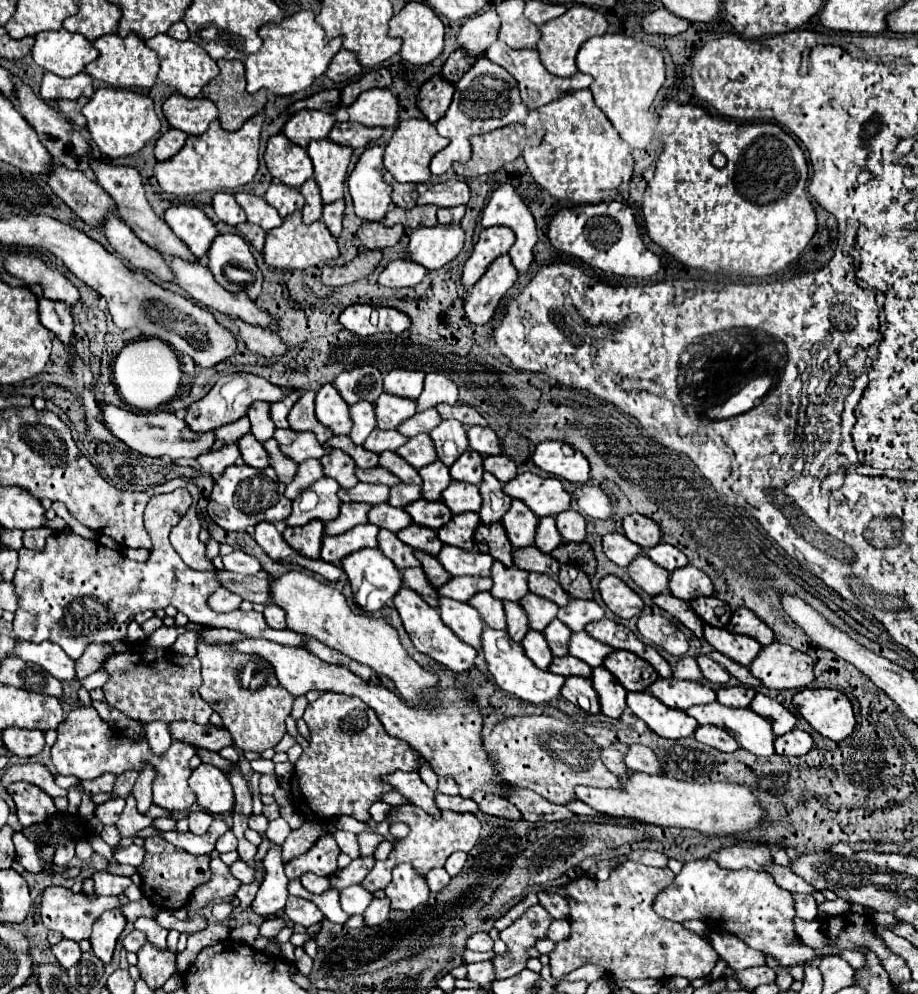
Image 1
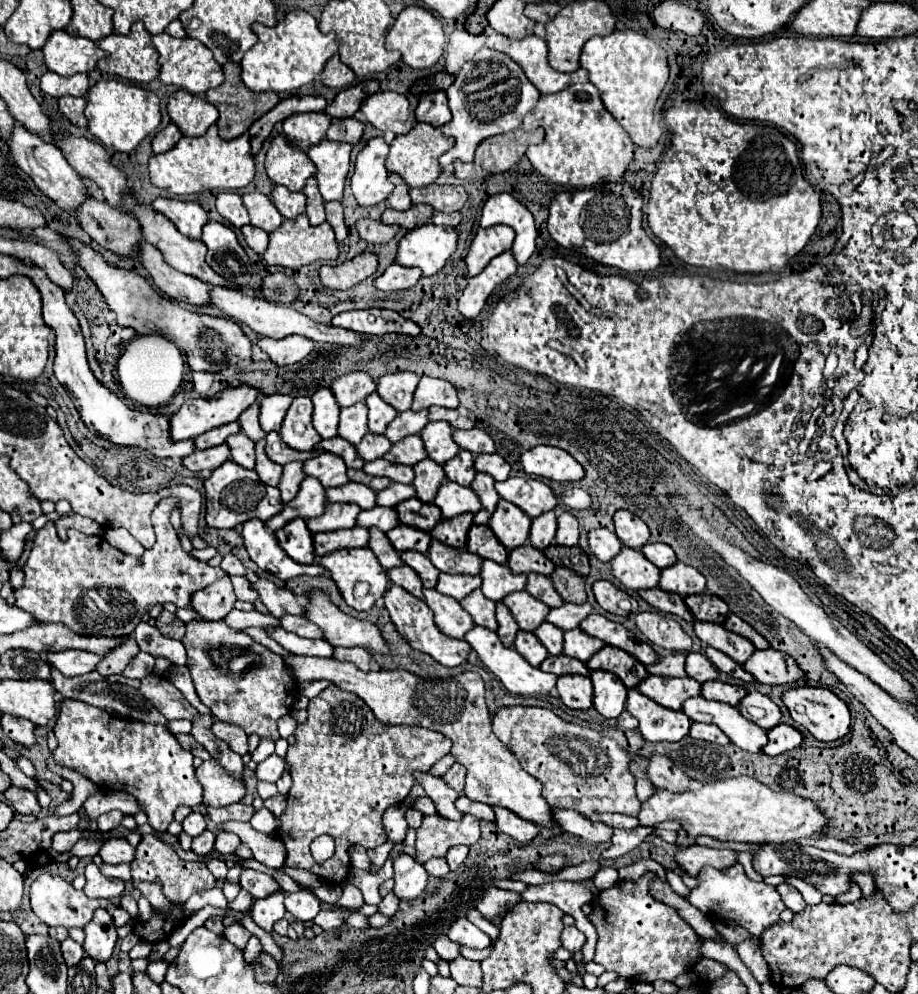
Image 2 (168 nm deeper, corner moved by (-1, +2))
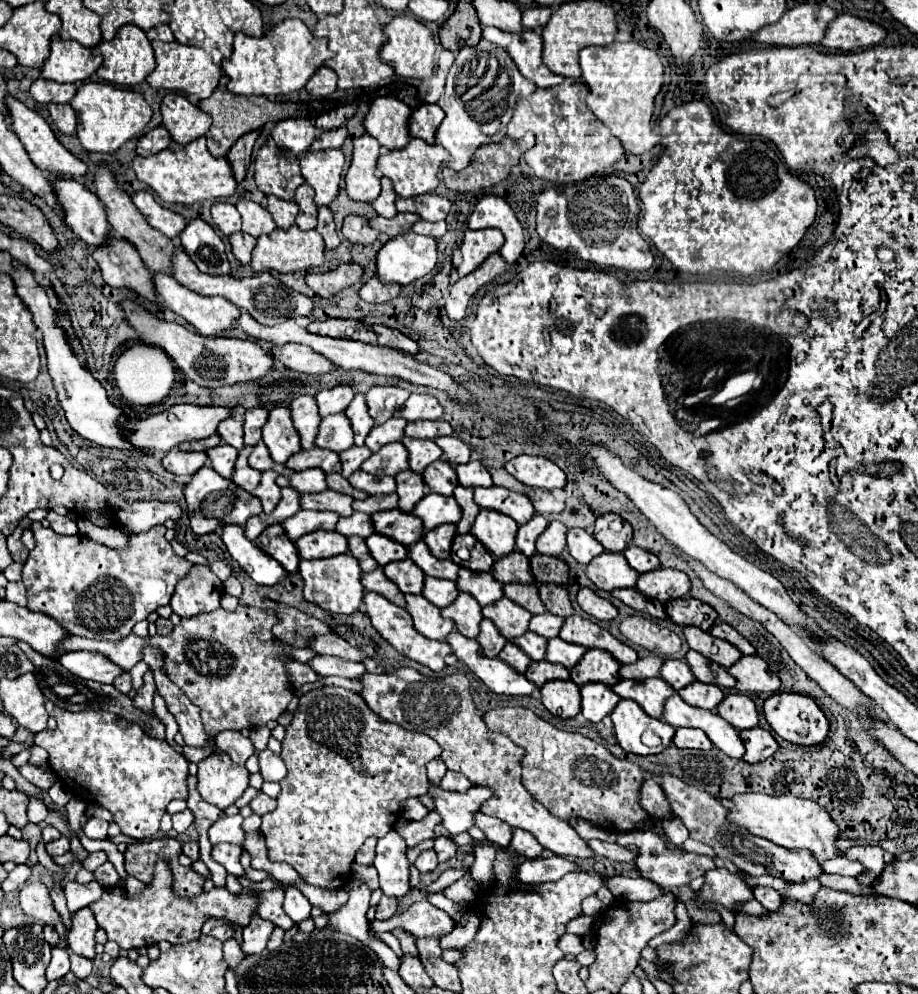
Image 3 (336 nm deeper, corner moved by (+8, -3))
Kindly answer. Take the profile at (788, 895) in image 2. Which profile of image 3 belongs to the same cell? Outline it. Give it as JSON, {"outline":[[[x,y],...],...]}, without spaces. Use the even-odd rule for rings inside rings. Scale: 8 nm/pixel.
{"outline":[[[756,886],[754,890],[754,898],[766,908],[766,910],[778,910],[778,906],[780,906],[780,894],[776,892],[776,890],[772,890],[772,888],[762,888],[762,886]]]}

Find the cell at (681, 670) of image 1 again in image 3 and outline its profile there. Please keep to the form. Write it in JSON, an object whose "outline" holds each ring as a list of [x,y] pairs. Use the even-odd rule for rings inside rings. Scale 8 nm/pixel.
{"outline":[[[646,656],[646,658],[638,658],[632,664],[620,666],[620,678],[632,678],[632,680],[644,680],[644,678],[652,678],[652,676],[660,676],[660,666],[662,666],[664,658],[660,656]]]}

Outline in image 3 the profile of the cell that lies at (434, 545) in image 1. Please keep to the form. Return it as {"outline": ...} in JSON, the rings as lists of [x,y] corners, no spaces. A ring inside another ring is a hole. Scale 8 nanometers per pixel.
{"outline":[[[372,534],[368,540],[368,550],[372,558],[378,562],[378,566],[386,566],[396,560],[404,560],[408,556],[406,546],[400,546],[398,542],[392,542],[392,538],[384,538],[382,534]]]}

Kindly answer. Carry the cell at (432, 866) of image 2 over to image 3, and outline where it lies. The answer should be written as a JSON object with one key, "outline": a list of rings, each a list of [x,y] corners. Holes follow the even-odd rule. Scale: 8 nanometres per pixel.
{"outline":[[[430,848],[430,850],[422,850],[420,856],[416,858],[414,866],[420,870],[420,872],[432,872],[436,866],[438,866],[438,858],[436,858],[436,852]]]}

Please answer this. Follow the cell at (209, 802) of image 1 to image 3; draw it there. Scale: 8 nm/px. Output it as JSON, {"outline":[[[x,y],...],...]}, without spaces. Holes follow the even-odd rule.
{"outline":[[[216,750],[198,764],[198,790],[202,798],[220,810],[232,806],[248,788],[250,772],[234,764],[228,754]]]}

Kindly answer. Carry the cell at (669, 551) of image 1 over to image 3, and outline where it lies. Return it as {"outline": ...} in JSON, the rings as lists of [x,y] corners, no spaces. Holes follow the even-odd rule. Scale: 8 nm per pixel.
{"outline":[[[628,546],[624,550],[624,558],[638,574],[652,572],[652,570],[656,570],[660,566],[660,560],[654,554],[650,554],[650,552],[646,552],[646,550],[638,548],[638,546]]]}

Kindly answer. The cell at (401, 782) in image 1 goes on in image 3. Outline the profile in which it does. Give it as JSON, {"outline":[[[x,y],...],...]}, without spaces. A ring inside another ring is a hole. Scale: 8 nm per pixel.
{"outline":[[[430,786],[428,794],[434,798],[436,812],[442,816],[442,826],[450,834],[460,834],[472,828],[474,814],[480,812],[488,798],[492,798],[492,790],[486,786],[472,786],[464,794],[450,794],[440,786]]]}

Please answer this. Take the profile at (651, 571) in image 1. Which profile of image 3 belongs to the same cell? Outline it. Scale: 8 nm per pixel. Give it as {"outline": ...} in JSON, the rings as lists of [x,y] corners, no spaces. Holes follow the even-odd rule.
{"outline":[[[602,552],[586,566],[586,576],[592,584],[604,592],[612,592],[616,588],[632,588],[636,584],[636,570],[632,570],[622,554]]]}

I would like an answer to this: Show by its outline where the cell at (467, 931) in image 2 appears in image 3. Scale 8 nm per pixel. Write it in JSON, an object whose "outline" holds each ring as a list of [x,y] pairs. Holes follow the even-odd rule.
{"outline":[[[428,900],[414,902],[404,914],[394,915],[386,921],[370,921],[370,924],[379,933],[391,932],[395,928],[401,927],[416,938],[422,938],[422,936],[438,938],[438,936],[450,934],[454,930],[454,920],[446,912],[434,908]]]}

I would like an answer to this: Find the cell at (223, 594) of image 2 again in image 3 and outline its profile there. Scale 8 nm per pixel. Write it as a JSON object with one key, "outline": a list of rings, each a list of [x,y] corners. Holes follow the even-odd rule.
{"outline":[[[194,564],[188,576],[178,582],[170,606],[180,618],[190,618],[200,612],[214,612],[222,594],[224,584],[212,574],[210,566]]]}

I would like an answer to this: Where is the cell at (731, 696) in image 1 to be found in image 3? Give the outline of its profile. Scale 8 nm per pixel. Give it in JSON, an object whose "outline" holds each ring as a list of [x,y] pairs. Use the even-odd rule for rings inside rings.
{"outline":[[[692,682],[690,686],[684,686],[678,694],[690,706],[704,708],[704,710],[716,710],[716,706],[724,698],[724,692],[718,686],[708,686],[708,684],[700,684],[700,682]]]}

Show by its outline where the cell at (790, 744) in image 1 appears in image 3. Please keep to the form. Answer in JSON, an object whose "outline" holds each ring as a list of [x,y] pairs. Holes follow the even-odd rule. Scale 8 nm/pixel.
{"outline":[[[758,726],[750,730],[742,730],[740,740],[746,746],[746,754],[742,756],[742,760],[748,764],[758,764],[770,758],[778,750],[778,742],[774,740],[774,736],[768,730],[762,730]]]}

